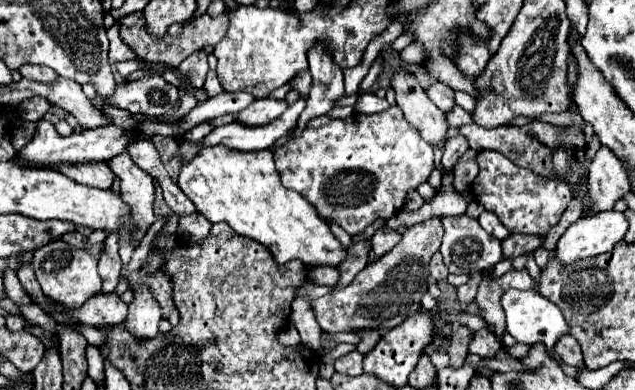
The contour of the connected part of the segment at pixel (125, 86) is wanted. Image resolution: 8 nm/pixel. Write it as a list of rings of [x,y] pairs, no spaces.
[[[147,75],[131,83],[121,83],[115,87],[111,97],[103,97],[97,93],[91,99],[93,107],[97,109],[113,105],[149,117],[163,117],[173,113],[177,101],[179,101],[179,89],[167,83],[161,75]]]

